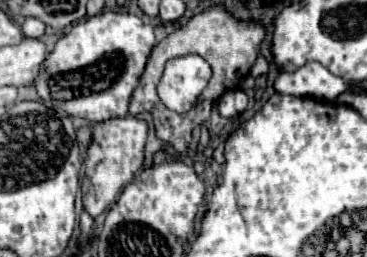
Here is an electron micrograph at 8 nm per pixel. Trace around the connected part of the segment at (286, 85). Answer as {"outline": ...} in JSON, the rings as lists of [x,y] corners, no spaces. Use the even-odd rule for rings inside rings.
{"outline":[[[312,61],[292,73],[282,71],[274,81],[274,89],[282,95],[298,95],[298,97],[308,95],[316,99],[334,101],[348,87],[342,77],[330,73],[324,65]]]}

